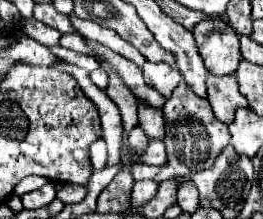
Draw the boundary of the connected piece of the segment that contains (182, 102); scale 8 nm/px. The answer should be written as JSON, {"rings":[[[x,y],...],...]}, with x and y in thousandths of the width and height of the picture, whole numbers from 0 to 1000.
{"rings":[[[703,370],[681,379],[673,416],[635,452],[620,479],[620,507],[643,516],[643,580],[627,580],[627,671],[635,671],[635,744],[620,763],[567,763],[506,744],[498,799],[506,817],[582,817],[597,836],[635,826],[650,808],[726,808],[734,790],[764,772],[795,772],[825,708],[848,689],[848,671],[871,662],[871,598],[863,571],[833,562],[833,543],[810,525],[810,498],[795,489],[787,452],[749,452],[719,397],[703,397]]]}

